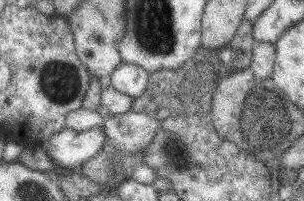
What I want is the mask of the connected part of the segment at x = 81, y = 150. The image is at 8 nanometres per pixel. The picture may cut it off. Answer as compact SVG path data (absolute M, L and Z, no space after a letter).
M103 126L81 132L66 127L49 136L43 150L48 151L48 155L59 165L81 167L84 161L103 149L107 139Z

